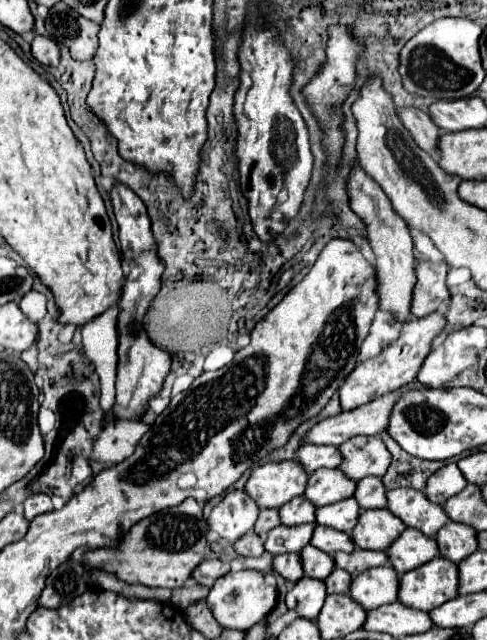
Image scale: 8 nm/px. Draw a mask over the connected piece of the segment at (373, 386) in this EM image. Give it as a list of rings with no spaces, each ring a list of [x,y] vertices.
[[[429,314],[425,318],[411,318],[407,324],[401,326],[399,338],[393,340],[387,348],[381,350],[377,358],[359,362],[357,368],[349,374],[347,382],[339,388],[341,394],[341,408],[343,410],[353,410],[357,406],[363,406],[379,396],[385,396],[389,392],[399,390],[401,386],[407,386],[419,372],[423,360],[431,352],[431,344],[437,334],[441,334],[445,328],[445,314]]]

